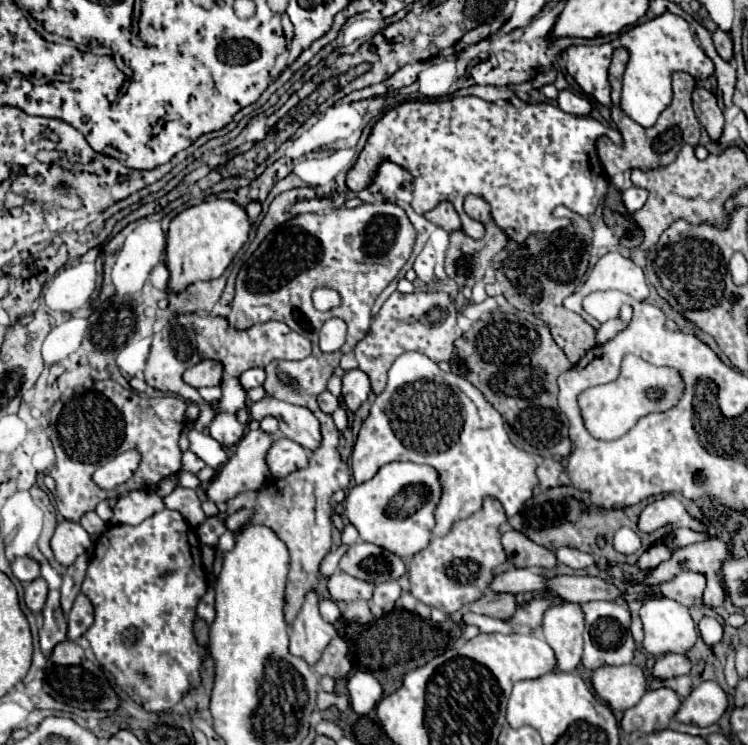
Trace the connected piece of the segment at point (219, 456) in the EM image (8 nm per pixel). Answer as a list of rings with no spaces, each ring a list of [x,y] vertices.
[[[192,430],[188,434],[188,440],[190,440],[190,450],[202,458],[208,466],[212,468],[222,468],[226,462],[228,462],[228,454],[224,450],[224,446],[220,442],[216,442],[212,436],[206,436],[198,430]]]

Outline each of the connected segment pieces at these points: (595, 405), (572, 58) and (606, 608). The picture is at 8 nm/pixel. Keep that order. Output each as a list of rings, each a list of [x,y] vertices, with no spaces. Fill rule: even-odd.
[[[626,355],[623,358],[620,378],[616,378],[610,384],[596,386],[592,390],[594,402],[588,402],[588,390],[582,392],[580,396],[580,408],[584,416],[584,424],[588,432],[600,440],[614,440],[624,436],[640,416],[646,416],[648,412],[664,412],[676,404],[682,392],[682,380],[676,376],[676,370],[672,368],[656,368],[650,366],[648,362],[643,361],[635,355]],[[650,388],[662,390],[658,400],[652,400],[646,392]]]
[[[618,40],[606,42],[600,46],[572,44],[568,52],[566,70],[582,88],[584,94],[594,96],[602,106],[610,108],[610,84],[608,84],[608,66],[612,52],[618,48]]]
[[[590,601],[582,604],[581,607],[584,612],[584,624],[586,624],[582,666],[592,672],[600,666],[630,664],[636,652],[636,642],[630,634],[630,612],[615,602]]]

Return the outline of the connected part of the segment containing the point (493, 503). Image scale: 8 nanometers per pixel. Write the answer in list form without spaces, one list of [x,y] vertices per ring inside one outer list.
[[[492,496],[484,498],[484,504],[478,512],[474,512],[466,520],[456,522],[448,536],[432,538],[428,548],[412,558],[408,566],[408,576],[412,584],[410,592],[420,602],[440,608],[446,614],[452,614],[464,604],[482,598],[490,590],[492,580],[512,568],[512,564],[506,562],[506,550],[500,542],[502,522],[506,522],[506,512],[502,504]]]

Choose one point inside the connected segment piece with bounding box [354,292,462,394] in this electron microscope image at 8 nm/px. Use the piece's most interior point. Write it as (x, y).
(403, 323)

